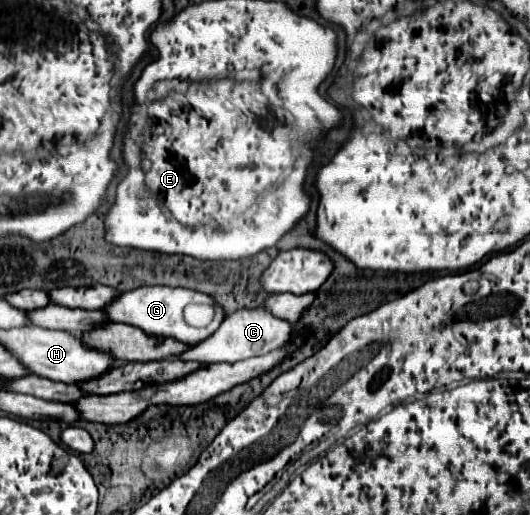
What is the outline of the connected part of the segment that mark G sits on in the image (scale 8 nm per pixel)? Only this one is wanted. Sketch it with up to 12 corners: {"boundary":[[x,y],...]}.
{"boundary":[[173,287],[121,293],[103,311],[147,335],[199,343],[225,319],[207,327],[183,319],[189,303],[213,303],[205,293]]}

